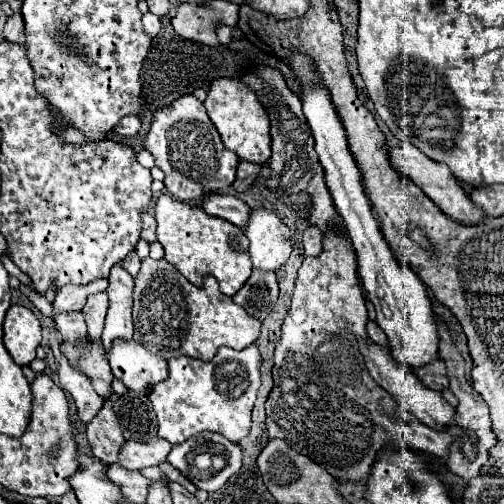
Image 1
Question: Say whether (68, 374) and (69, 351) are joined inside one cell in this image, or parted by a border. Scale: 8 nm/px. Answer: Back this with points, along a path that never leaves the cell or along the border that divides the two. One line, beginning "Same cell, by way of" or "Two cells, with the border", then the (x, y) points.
Two cells, with the border (62, 355), (65, 355), (71, 364), (79, 367), (81, 372), (89, 376), (98, 395), (101, 395), (104, 399)

